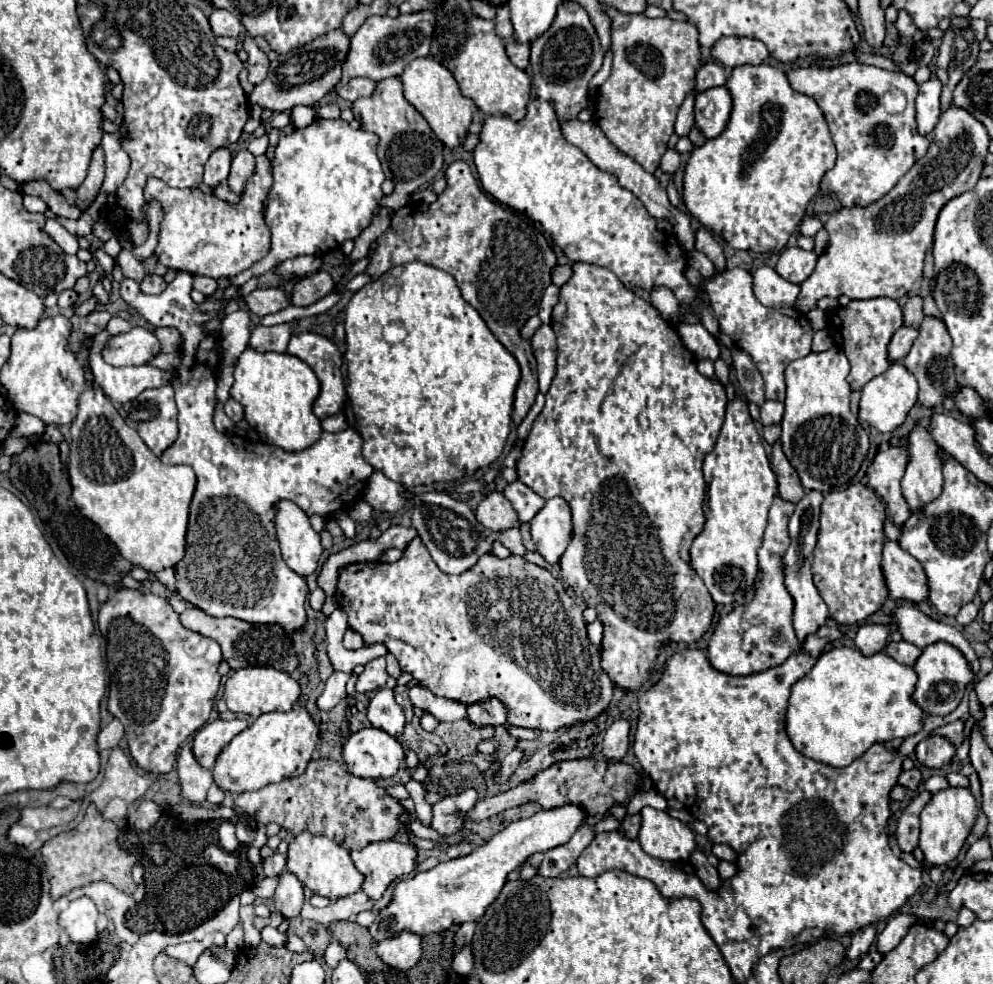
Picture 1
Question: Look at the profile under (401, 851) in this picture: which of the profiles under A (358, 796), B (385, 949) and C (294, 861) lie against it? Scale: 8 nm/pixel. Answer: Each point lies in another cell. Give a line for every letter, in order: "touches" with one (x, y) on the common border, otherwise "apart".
A: touches (371, 843)
B: apart
C: touches (357, 869)

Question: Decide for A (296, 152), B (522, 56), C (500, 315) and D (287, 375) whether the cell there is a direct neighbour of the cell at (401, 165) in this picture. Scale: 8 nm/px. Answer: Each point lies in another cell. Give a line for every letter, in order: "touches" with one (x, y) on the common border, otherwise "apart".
A: touches (376, 149)
B: apart
C: touches (403, 206)
D: apart

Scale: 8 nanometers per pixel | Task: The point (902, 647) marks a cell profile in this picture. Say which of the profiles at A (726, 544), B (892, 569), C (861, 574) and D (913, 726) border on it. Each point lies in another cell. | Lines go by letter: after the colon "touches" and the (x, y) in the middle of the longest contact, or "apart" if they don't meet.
A: apart
B: apart
C: apart
D: touches (897, 661)

